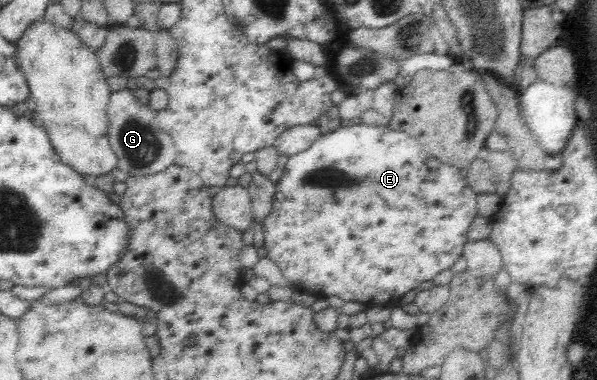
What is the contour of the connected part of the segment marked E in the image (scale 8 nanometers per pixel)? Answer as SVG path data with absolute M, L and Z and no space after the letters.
M349 125L339 129L325 129L323 133L309 146L309 149L289 156L284 172L277 181L277 193L271 215L265 219L262 228L265 237L264 248L269 250L268 259L277 263L285 279L293 287L303 287L307 292L318 298L328 298L337 295L347 302L361 302L372 307L389 303L391 299L403 297L405 293L415 289L420 283L432 280L438 273L449 269L463 255L467 233L471 223L478 217L477 194L467 184L466 178L459 174L459 169L440 163L429 153L421 149L418 139L409 137L402 131L393 131L387 125Z

